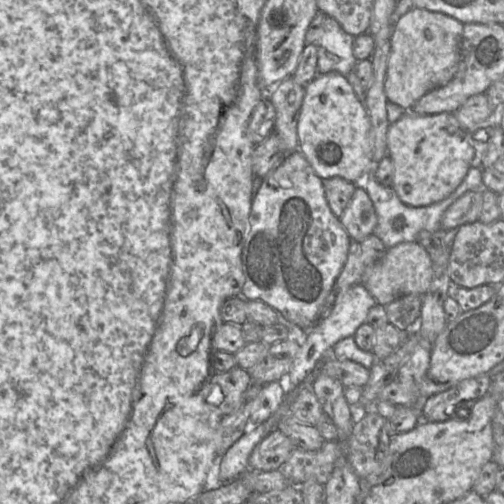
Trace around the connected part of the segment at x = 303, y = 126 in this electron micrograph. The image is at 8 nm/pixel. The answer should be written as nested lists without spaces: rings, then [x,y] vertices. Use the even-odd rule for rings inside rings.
[[[339,72],[317,74],[304,88],[297,123],[298,150],[321,179],[339,176],[350,182],[363,181],[372,164],[371,123],[347,77]]]

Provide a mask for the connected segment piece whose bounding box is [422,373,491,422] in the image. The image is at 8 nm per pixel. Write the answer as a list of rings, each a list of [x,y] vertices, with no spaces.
[[[487,373],[462,380],[448,390],[430,396],[423,407],[422,418],[429,422],[443,422],[454,418],[459,407],[469,409],[489,393],[491,377]]]

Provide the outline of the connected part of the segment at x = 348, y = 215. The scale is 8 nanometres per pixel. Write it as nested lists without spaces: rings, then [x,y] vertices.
[[[356,186],[350,202],[339,219],[351,240],[362,241],[373,234],[378,217],[365,189]]]

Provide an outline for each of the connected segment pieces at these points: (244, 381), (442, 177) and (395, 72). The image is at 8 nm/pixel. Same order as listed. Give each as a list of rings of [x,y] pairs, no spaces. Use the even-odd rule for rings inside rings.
[[[235,366],[227,372],[215,373],[211,379],[211,391],[207,402],[219,408],[223,416],[232,414],[251,385],[247,370]]]
[[[406,112],[397,121],[389,125],[387,154],[394,164],[391,187],[404,204],[421,207],[440,202],[456,190],[471,167],[474,148],[471,145],[470,131],[461,126],[454,113],[417,115]]]
[[[413,7],[393,25],[385,78],[387,100],[411,110],[427,92],[445,86],[457,72],[463,23],[441,12]]]

